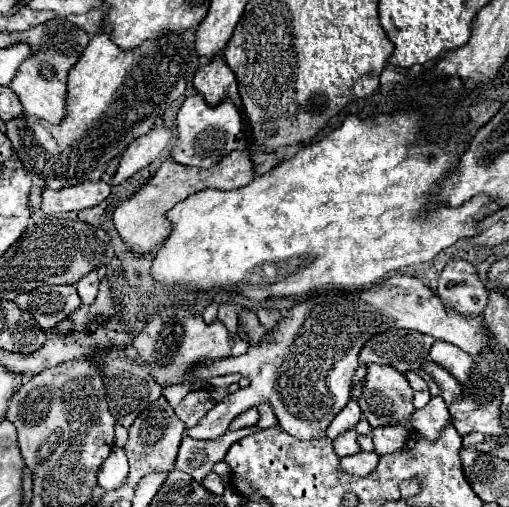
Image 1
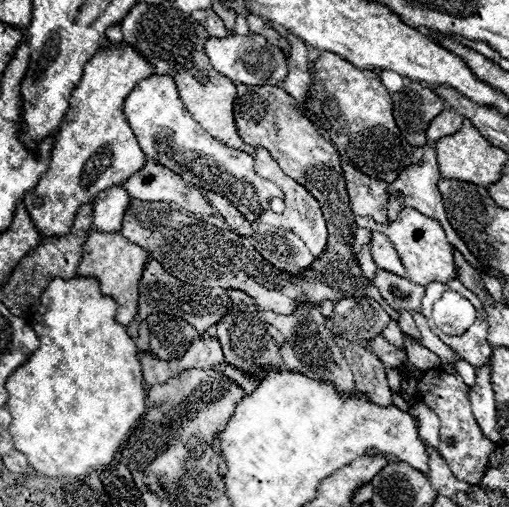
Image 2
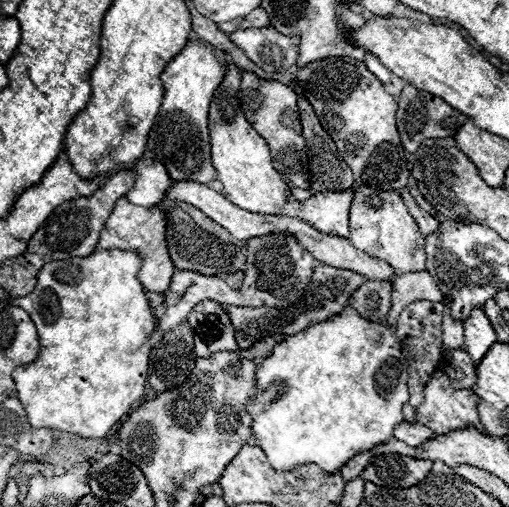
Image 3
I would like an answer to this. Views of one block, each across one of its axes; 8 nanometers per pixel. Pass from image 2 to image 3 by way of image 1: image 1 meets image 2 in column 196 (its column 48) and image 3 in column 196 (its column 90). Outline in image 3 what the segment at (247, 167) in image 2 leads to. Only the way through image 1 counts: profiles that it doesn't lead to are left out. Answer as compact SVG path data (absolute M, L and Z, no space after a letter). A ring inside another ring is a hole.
M190 40L162 72L160 80L166 92L148 136L148 152L154 160L162 162L170 178L178 182L194 180L200 184L208 184L216 176L216 170L210 162L208 108L214 90L220 86L228 70L228 62L230 58L224 50L214 48L212 44L204 44L200 40Z

